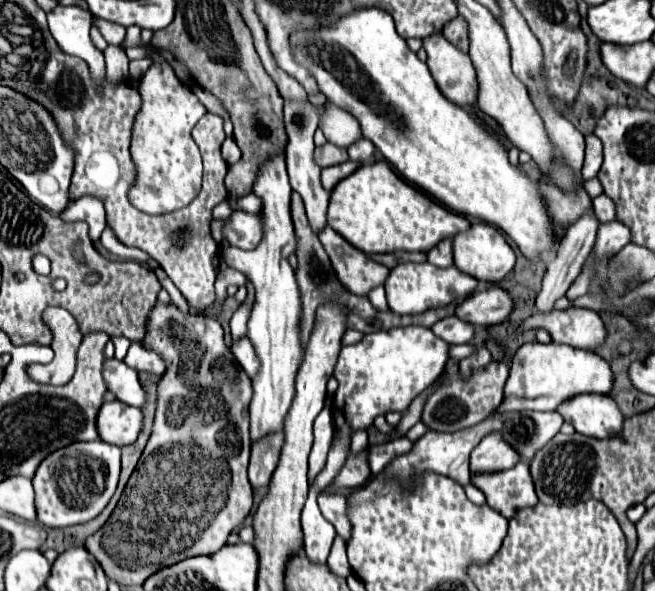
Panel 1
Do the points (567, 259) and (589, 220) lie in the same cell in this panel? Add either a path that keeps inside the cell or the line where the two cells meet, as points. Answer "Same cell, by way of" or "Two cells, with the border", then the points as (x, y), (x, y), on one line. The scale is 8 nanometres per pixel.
Same cell, by way of (580, 240)

